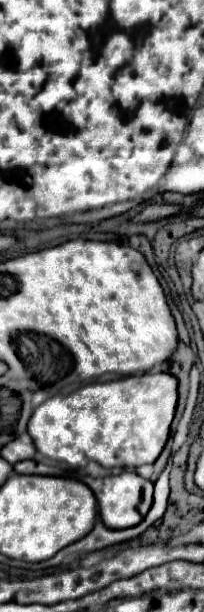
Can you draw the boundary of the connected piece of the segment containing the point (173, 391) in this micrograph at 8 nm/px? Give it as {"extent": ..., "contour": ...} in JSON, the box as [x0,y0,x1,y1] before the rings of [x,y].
{"extent":[28,373,178,467],"contour":[[[144,373],[110,383],[90,383],[70,395],[54,395],[34,409],[28,433],[38,453],[86,467],[90,461],[112,467],[140,467],[154,463],[162,453],[174,419],[178,383],[170,373]]]}

